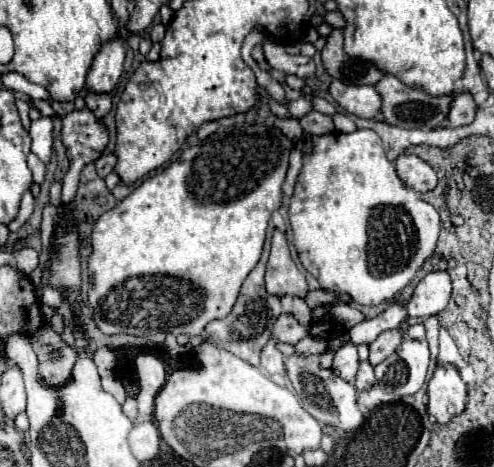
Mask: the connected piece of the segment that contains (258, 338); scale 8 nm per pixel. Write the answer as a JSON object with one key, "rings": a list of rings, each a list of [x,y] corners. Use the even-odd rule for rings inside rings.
{"rings":[[[260,260],[256,264],[256,268],[248,274],[248,278],[242,284],[240,296],[232,308],[232,312],[222,318],[222,320],[214,320],[204,328],[204,338],[206,342],[216,344],[218,348],[224,348],[232,354],[236,354],[238,358],[258,366],[258,358],[260,358],[260,350],[264,348],[264,344],[270,340],[272,334],[272,326],[276,322],[276,318],[282,314],[282,306],[280,306],[280,298],[278,296],[270,296],[264,290],[264,262]]]}

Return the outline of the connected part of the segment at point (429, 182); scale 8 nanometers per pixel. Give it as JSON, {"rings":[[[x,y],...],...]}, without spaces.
{"rings":[[[402,154],[396,158],[396,172],[408,188],[412,188],[420,194],[430,192],[438,180],[434,168],[430,168],[424,160],[420,160],[418,156],[412,156],[412,154]]]}

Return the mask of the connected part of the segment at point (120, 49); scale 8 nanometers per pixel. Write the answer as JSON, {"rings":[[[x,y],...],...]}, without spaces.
{"rings":[[[118,36],[100,48],[86,78],[86,92],[110,94],[116,88],[124,64],[124,44],[126,40]]]}

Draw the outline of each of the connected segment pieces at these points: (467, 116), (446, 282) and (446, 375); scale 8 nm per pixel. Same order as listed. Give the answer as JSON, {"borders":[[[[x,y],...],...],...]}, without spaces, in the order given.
{"borders":[[[[456,94],[454,104],[450,104],[450,116],[446,116],[448,126],[456,128],[456,126],[470,124],[474,120],[474,114],[476,114],[476,104],[474,104],[472,96],[470,94]]],[[[430,272],[426,274],[418,286],[414,288],[410,300],[408,300],[408,316],[416,318],[428,318],[438,314],[440,310],[444,310],[450,302],[450,290],[452,290],[452,282],[448,272]]],[[[438,366],[428,382],[428,414],[432,414],[438,424],[446,424],[454,416],[464,412],[466,398],[468,398],[468,390],[466,390],[466,384],[462,382],[458,370],[454,366]]]]}

